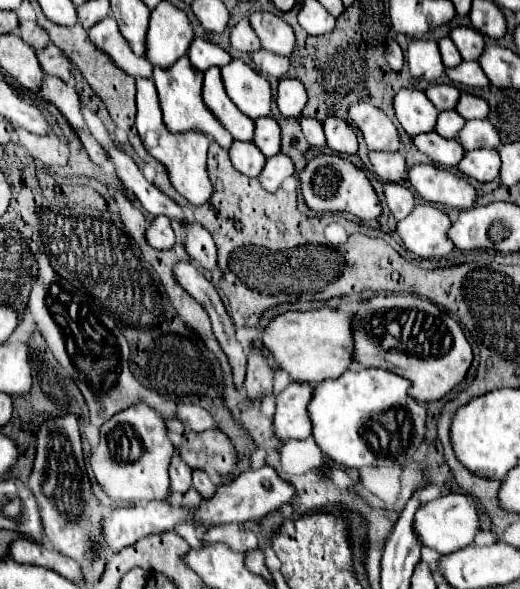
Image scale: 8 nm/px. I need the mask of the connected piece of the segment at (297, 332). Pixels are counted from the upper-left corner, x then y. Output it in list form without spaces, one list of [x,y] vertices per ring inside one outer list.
[[[331,307],[313,311],[289,311],[275,317],[263,335],[263,347],[269,349],[279,369],[285,369],[295,381],[319,383],[323,379],[333,379],[351,369],[355,361],[353,345],[353,325],[351,315]]]

